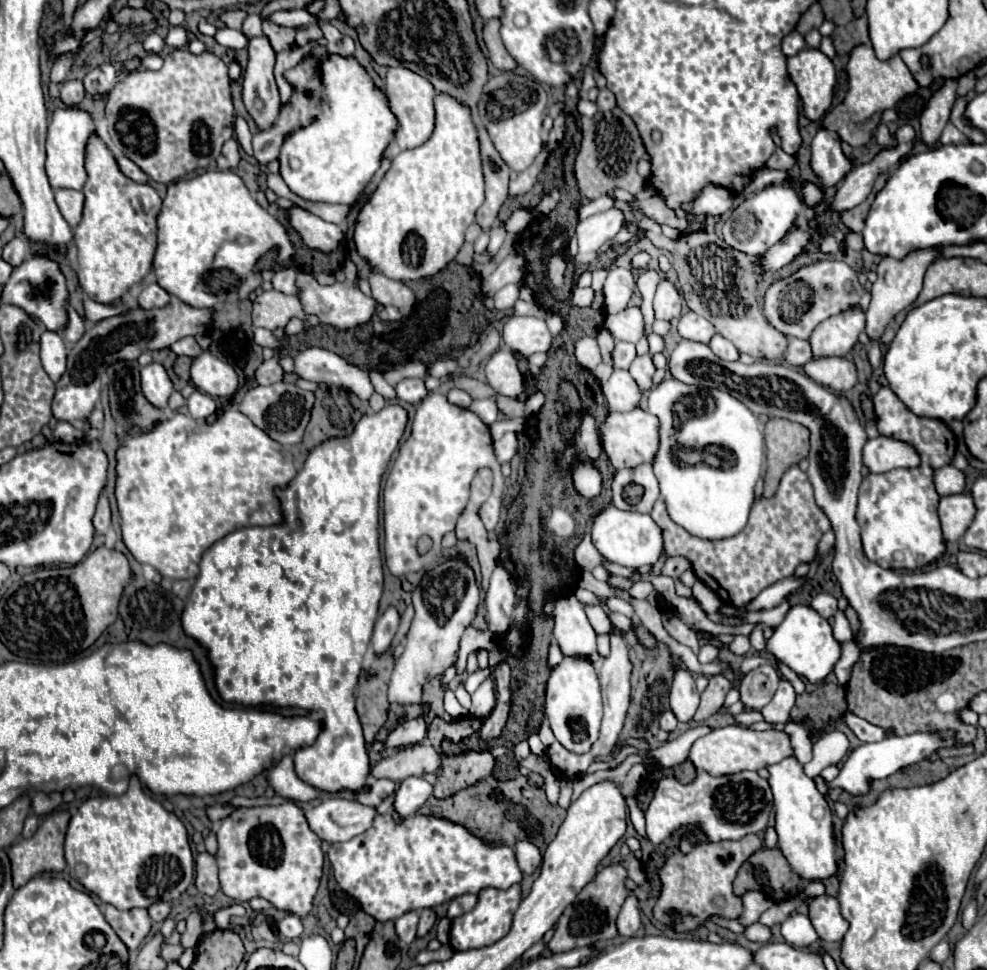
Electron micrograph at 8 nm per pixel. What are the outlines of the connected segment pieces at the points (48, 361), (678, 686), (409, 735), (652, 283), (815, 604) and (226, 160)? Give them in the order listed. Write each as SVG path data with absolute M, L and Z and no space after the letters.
M44 330L42 338L40 338L40 348L42 348L40 356L42 356L44 370L48 372L52 382L58 382L58 378L66 370L66 346L64 346L64 338L60 334Z
M674 666L674 678L670 686L670 708L680 722L690 722L700 702L694 678L680 666Z
M414 718L414 720L408 720L404 724L400 724L398 728L394 728L388 738L386 738L386 748L388 750L394 750L394 748L400 748L400 746L412 746L412 744L418 744L426 738L428 734L428 726L424 722L424 718Z
M648 268L644 272L640 272L638 276L638 290L642 294L642 312L644 312L644 318L646 318L646 334L650 334L650 324L654 322L654 312L652 312L652 298L654 298L654 292L656 292L656 284L658 284L660 276L656 270Z
M822 592L822 594L818 594L814 600L812 600L812 604L810 604L822 618L832 618L834 614L836 614L836 598L834 596L830 596L830 594L826 594L826 592Z
M234 138L226 140L224 146L222 146L222 154L218 158L218 168L220 170L230 170L230 168L236 168L240 162L240 150L238 150L238 142Z

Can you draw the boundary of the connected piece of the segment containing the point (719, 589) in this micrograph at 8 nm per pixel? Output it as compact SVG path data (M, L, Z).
M790 466L790 470L786 470L772 498L762 498L752 506L746 528L732 538L712 542L690 536L668 516L662 498L654 504L652 518L662 528L664 552L688 558L696 576L712 592L716 592L724 604L734 606L736 610L744 610L760 594L760 590L792 576L798 564L812 564L818 554L822 534L830 530L830 520L814 502L812 484L798 466Z

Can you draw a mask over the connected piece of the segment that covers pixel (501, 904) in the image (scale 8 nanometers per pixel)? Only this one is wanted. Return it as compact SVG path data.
M512 886L508 890L496 890L486 888L478 894L478 904L472 912L462 914L452 920L450 924L450 946L454 950L472 950L472 948L484 948L500 938L504 938L512 926L512 916L520 904L520 886Z

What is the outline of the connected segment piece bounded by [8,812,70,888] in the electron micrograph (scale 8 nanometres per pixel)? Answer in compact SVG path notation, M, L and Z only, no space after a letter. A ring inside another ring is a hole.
M52 812L48 814L40 828L36 830L34 836L30 838L22 838L16 844L10 846L8 850L8 858L12 864L12 884L14 888L22 888L32 876L40 874L40 872L60 872L66 866L64 860L64 836L66 836L66 828L70 822L70 814L68 812Z

